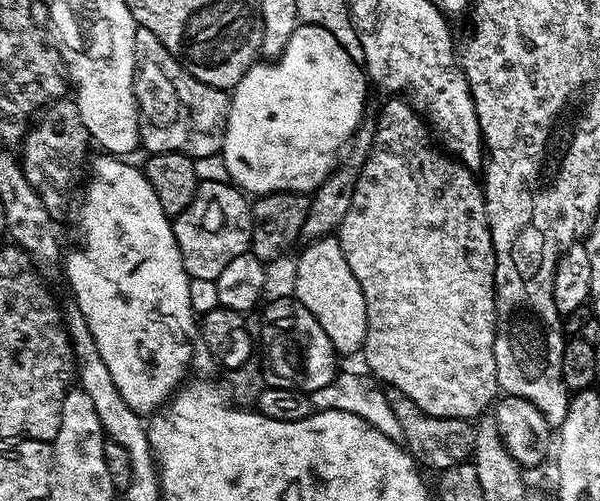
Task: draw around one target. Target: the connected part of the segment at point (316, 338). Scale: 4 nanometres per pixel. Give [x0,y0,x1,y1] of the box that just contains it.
[259,297,338,392]

